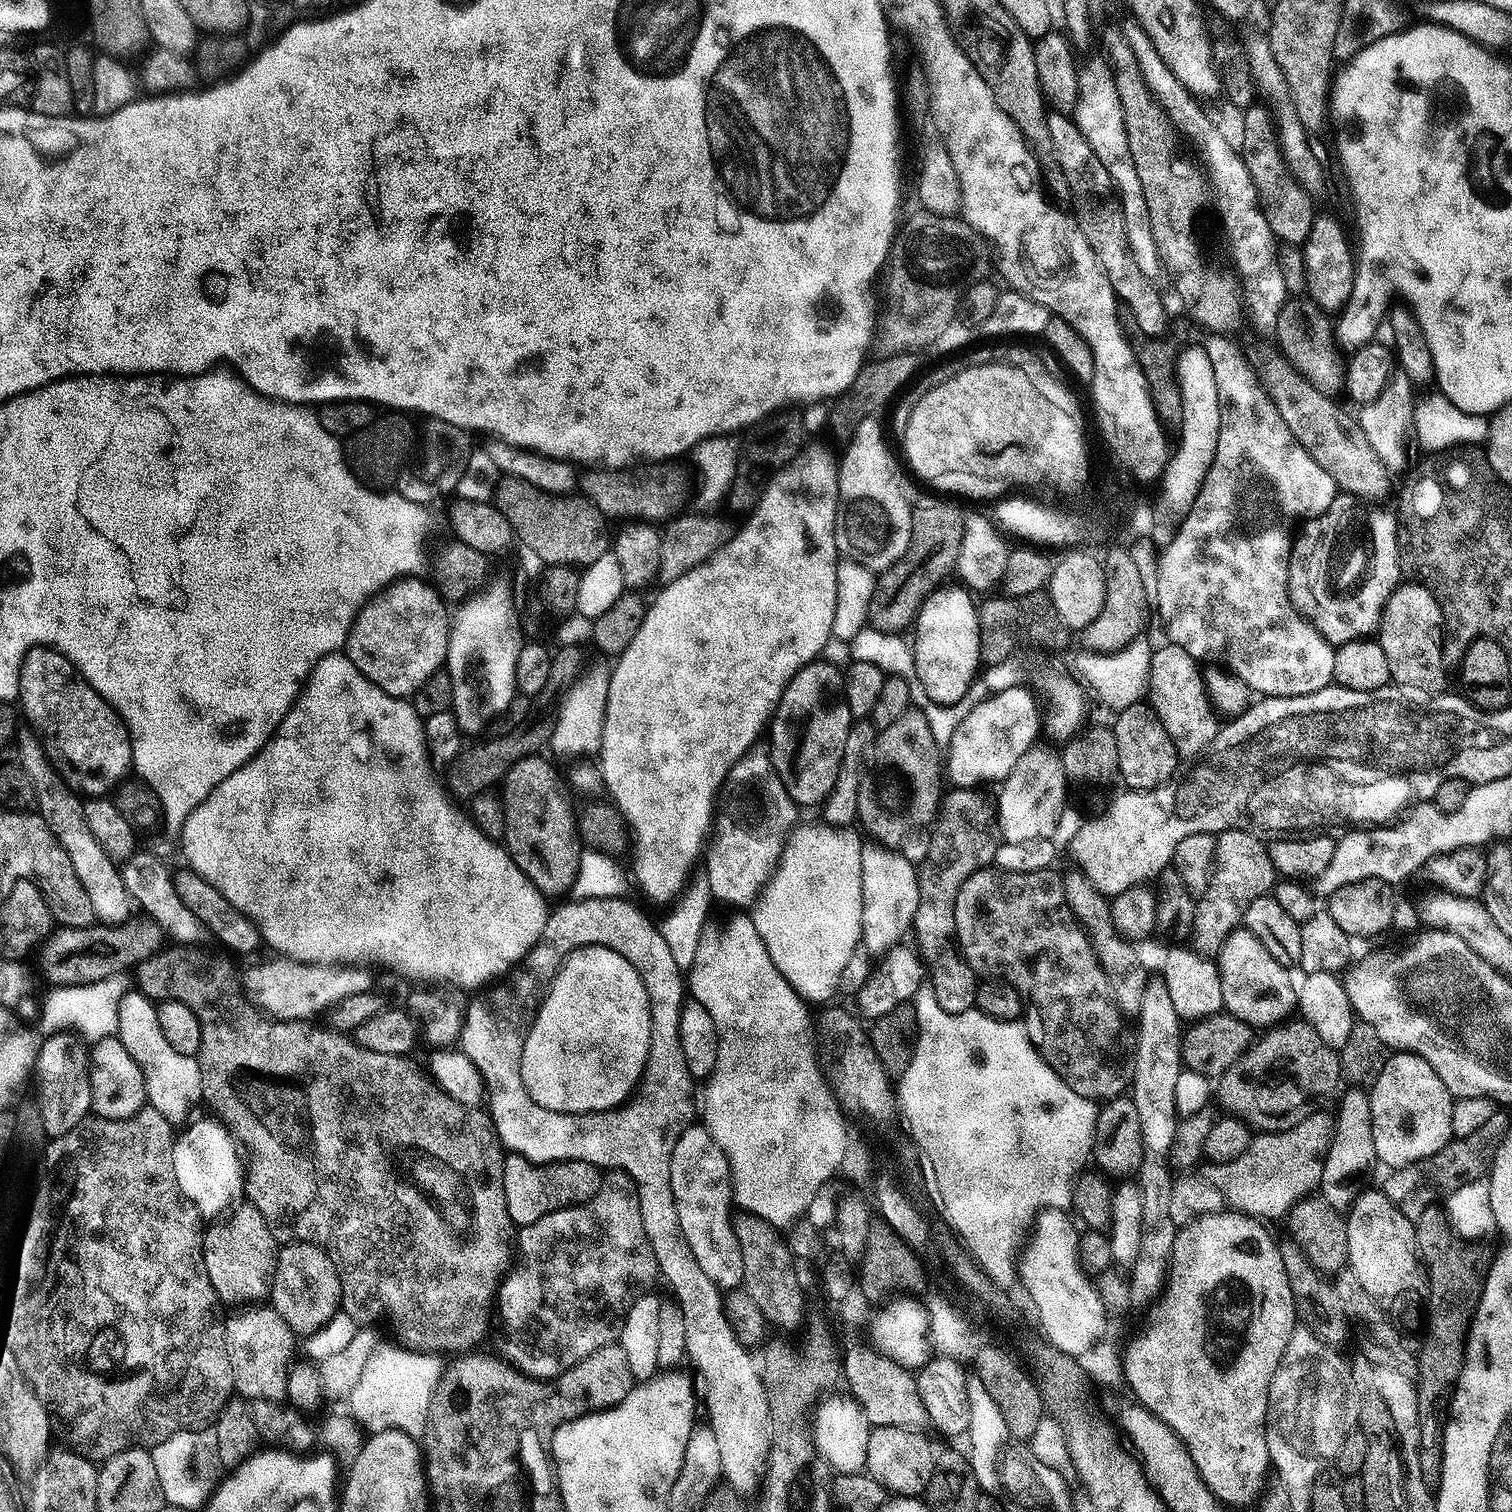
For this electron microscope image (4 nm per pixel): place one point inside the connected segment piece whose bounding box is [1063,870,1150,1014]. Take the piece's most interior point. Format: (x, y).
(1120, 960)

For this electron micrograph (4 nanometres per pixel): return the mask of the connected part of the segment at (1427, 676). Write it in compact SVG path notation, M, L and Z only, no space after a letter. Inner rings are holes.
M1401 582L1390 594L1380 615L1378 639L1390 666L1391 683L1420 694L1445 691L1444 615L1430 590L1415 582Z

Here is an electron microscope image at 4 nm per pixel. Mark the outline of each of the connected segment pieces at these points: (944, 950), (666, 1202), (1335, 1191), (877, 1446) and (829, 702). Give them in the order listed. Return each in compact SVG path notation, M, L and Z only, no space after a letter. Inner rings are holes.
M957 788L947 793L935 821L930 839L932 845L928 857L919 867L920 901L916 911L914 937L920 943L919 951L928 965L931 995L938 998L938 1006L950 1014L971 1012L976 1008L978 974L968 965L960 945L956 942L954 926L954 902L958 890L970 874L989 867L996 859L996 851L1002 842L1000 821L995 803L974 788Z
M615 896L614 898L590 898L589 900L578 900L575 898L569 899L569 904L560 904L551 909L548 913L548 921L546 922L546 930L542 930L542 938L537 942L526 955L524 959L520 961L519 965L512 969L510 978L501 979L499 982L493 983L487 990L481 991L467 1005L466 1011L463 1013L463 1028L459 1032L458 1044L463 1052L472 1059L474 1066L481 1073L484 1078L487 1091L493 1092L494 1095L500 1096L496 1100L496 1105L490 1108L490 1115L492 1117L492 1123L496 1126L496 1135L500 1137L501 1145L509 1153L517 1156L525 1156L527 1160L531 1160L534 1164L554 1164L558 1160L581 1160L582 1162L590 1162L596 1165L601 1170L619 1170L627 1172L638 1185L638 1191L642 1197L643 1203L640 1205L640 1212L644 1216L644 1225L648 1231L648 1236L652 1239L652 1245L654 1246L654 1254L656 1255L656 1261L660 1267L660 1276L663 1279L668 1279L668 1284L672 1287L672 1292L676 1295L676 1300L680 1303L680 1316L679 1319L682 1321L685 1328L685 1350L687 1352L687 1359L696 1367L698 1375L704 1379L704 1400L702 1396L702 1404L708 1407L708 1420L706 1420L707 1427L714 1430L714 1438L718 1442L718 1454L720 1455L720 1471L723 1477L727 1480L727 1483L731 1487L735 1488L742 1494L749 1494L748 1492L755 1493L758 1485L761 1483L764 1475L765 1468L768 1467L768 1455L772 1449L772 1419L768 1413L768 1399L766 1398L766 1390L764 1389L764 1378L762 1375L761 1365L751 1356L749 1349L746 1347L741 1340L736 1337L736 1331L733 1328L733 1324L729 1320L728 1313L726 1311L726 1300L722 1295L722 1289L712 1281L706 1274L706 1270L702 1270L702 1266L698 1264L698 1258L694 1256L682 1230L680 1229L680 1223L678 1222L678 1210L676 1209L676 1199L672 1193L672 1187L670 1186L670 1160L674 1154L674 1146L678 1142L678 1138L683 1132L690 1127L698 1116L698 1094L696 1098L696 1088L698 1088L697 1081L693 1078L686 1078L686 1072L690 1072L690 1066L686 1066L686 1070L678 1064L676 1068L672 1068L672 1078L676 1080L668 1080L668 1082L643 1082L642 1088L648 1092L648 1097L645 1098L641 1104L634 1104L629 1109L629 1106L621 1107L619 1110L613 1110L610 1112L555 1112L554 1110L546 1110L546 1106L540 1106L536 1104L531 1093L528 1092L528 1088L522 1083L522 1070L520 1069L520 1053L524 1050L524 1043L528 1037L528 1031L532 1027L532 1020L536 1017L536 1012L540 1009L540 1004L544 1001L544 996L547 995L548 989L552 986L552 980L556 977L556 971L560 969L564 964L564 959L574 950L579 948L589 948L590 946L598 946L599 944L605 946L616 946L619 945L620 936L624 936L624 945L622 945L622 951L624 957L632 963L640 972L642 982L646 986L648 991L648 997L652 999L651 1014L652 1018L660 1018L660 1012L674 1012L674 1018L679 1020L682 1018L682 1010L684 1009L684 1001L686 999L686 976L682 969L678 966L678 962L674 962L674 957L670 954L672 949L669 937L664 936L656 929L656 924L639 908L636 904L631 904L628 898L621 898Z
M1352 1086L1344 1097L1339 1097L1335 1105L1334 1123L1332 1125L1332 1140L1328 1144L1328 1156L1322 1166L1322 1178L1320 1179L1319 1195L1334 1206L1334 1210L1347 1213L1356 1200L1358 1185L1356 1179L1367 1170L1371 1164L1377 1163L1376 1151L1374 1150L1374 1130L1372 1129L1372 1115L1370 1114L1370 1102L1368 1092L1359 1087Z
M898 1426L873 1427L868 1433L868 1445L866 1446L867 1475L876 1479L884 1487L885 1493L896 1498L916 1498L927 1493L930 1474L934 1474L934 1462L937 1449L923 1436L923 1431L911 1428L899 1428Z
M817 658L802 670L798 670L798 674L794 674L772 714L770 731L766 736L766 751L772 759L774 770L782 778L790 798L797 806L823 805L830 790L834 790L834 782L838 782L842 766L842 754L846 750L846 734L850 734L853 723L854 717L848 705L848 693L844 690L844 672L841 669L827 664L824 658Z

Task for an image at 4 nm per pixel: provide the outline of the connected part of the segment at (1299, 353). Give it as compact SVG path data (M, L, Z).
M1288 298L1285 301L1278 313L1274 336L1279 351L1315 388L1329 394L1343 389L1346 364L1334 351L1333 321L1329 313L1319 308L1311 298Z

